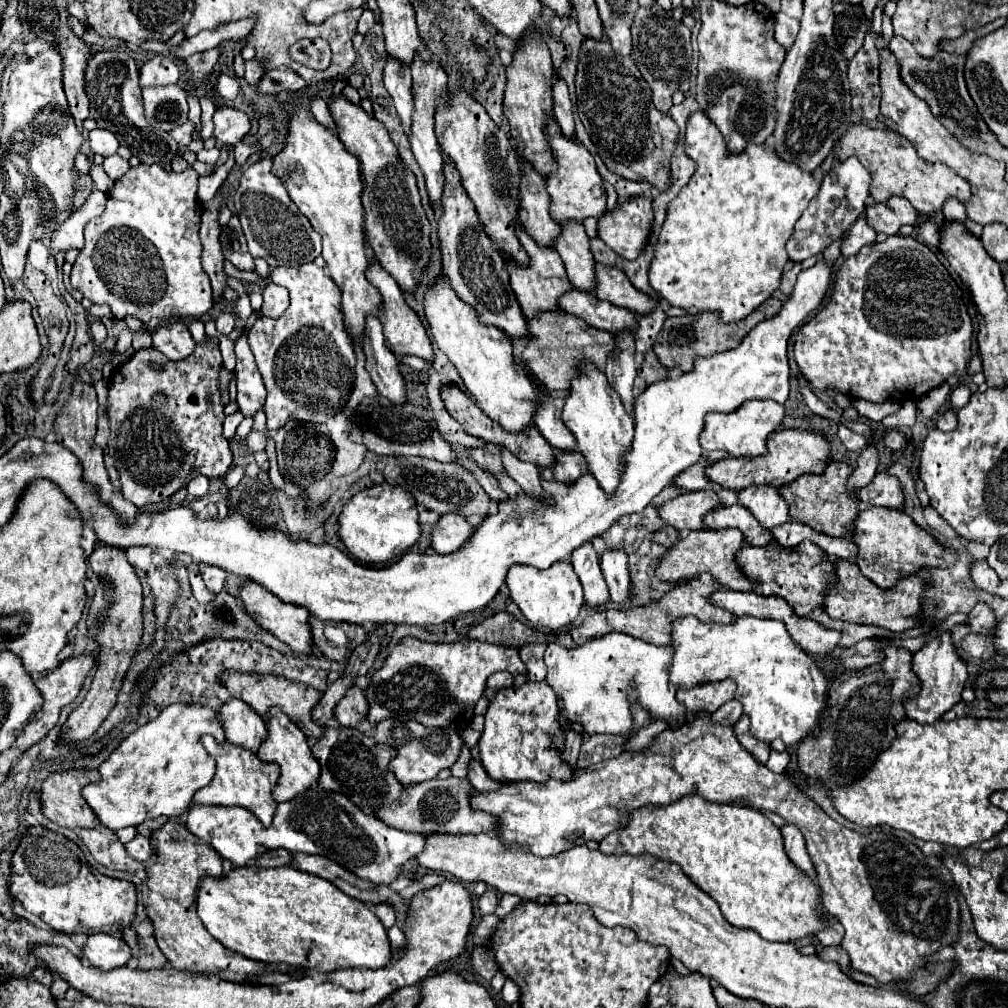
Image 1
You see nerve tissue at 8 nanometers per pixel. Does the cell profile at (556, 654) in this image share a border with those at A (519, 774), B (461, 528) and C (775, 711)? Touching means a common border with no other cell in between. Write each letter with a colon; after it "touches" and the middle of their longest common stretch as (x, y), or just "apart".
A: touches (555, 694)
B: apart
C: touches (667, 669)

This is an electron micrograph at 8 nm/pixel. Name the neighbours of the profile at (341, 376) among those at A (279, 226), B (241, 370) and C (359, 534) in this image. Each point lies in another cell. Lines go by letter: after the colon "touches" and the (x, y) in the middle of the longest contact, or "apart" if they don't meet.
A: touches (291, 265)
B: touches (255, 360)
C: apart

